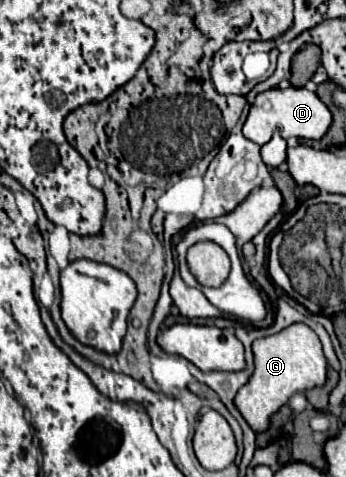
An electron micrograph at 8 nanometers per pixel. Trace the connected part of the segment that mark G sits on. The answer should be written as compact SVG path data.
M291 324L273 336L255 340L253 354L255 354L255 372L249 384L245 384L237 392L235 406L255 432L265 432L271 424L269 416L279 412L279 408L287 404L293 394L325 384L327 358L323 354L317 334L305 324Z

